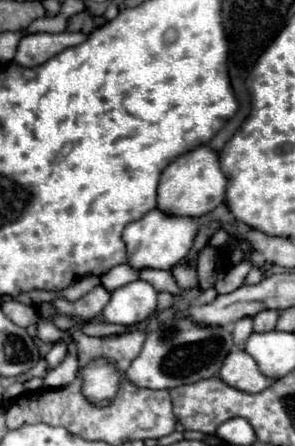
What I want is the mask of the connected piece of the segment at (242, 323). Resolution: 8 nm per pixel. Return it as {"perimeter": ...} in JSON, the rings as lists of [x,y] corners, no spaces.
{"perimeter":[[[241,317],[239,321],[233,323],[233,339],[239,349],[243,349],[243,343],[247,341],[247,335],[251,335],[251,333],[253,333],[253,319],[251,317]]]}

